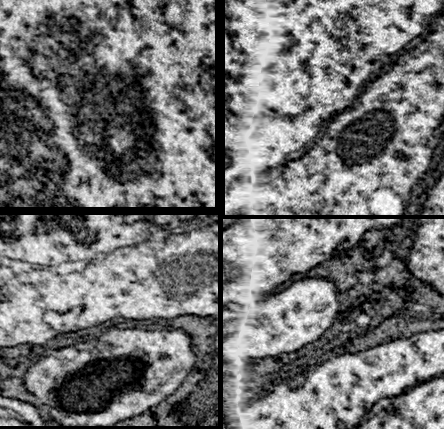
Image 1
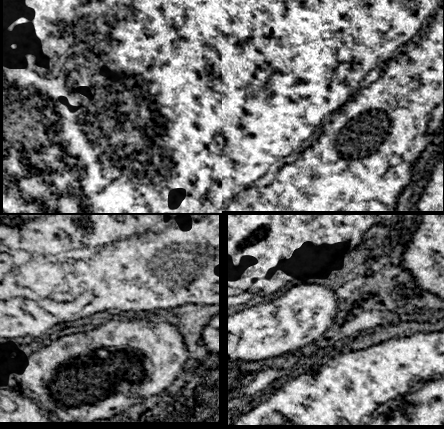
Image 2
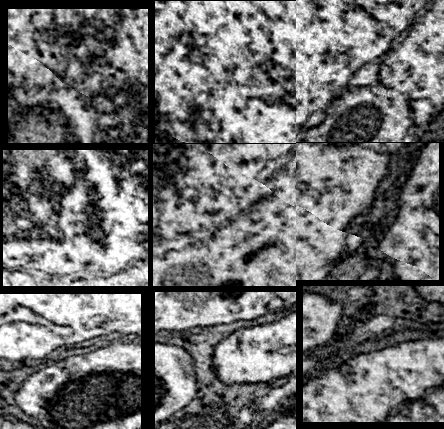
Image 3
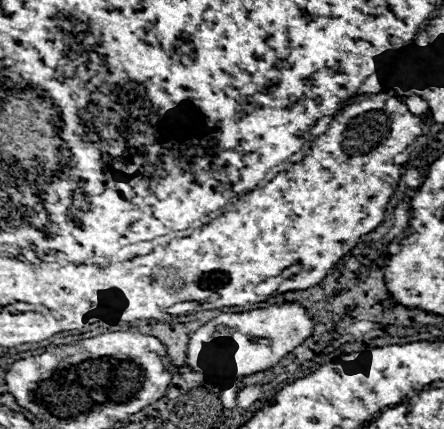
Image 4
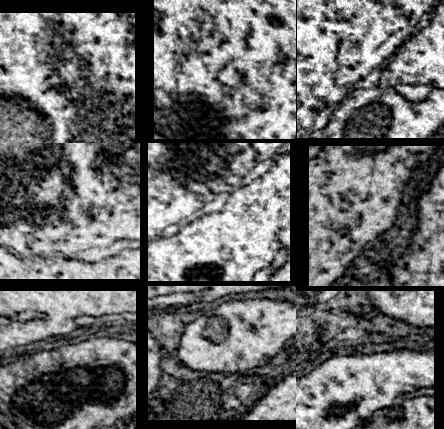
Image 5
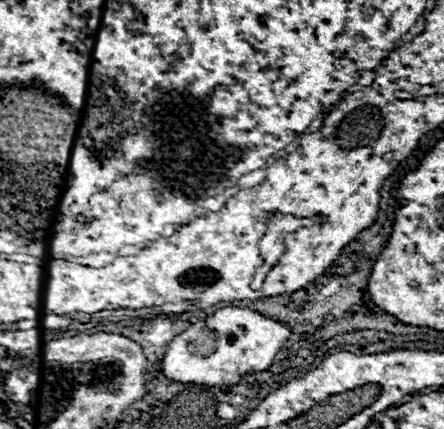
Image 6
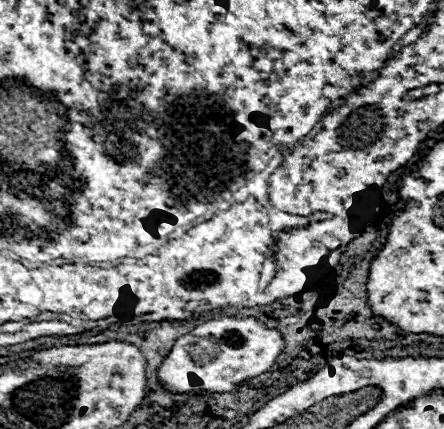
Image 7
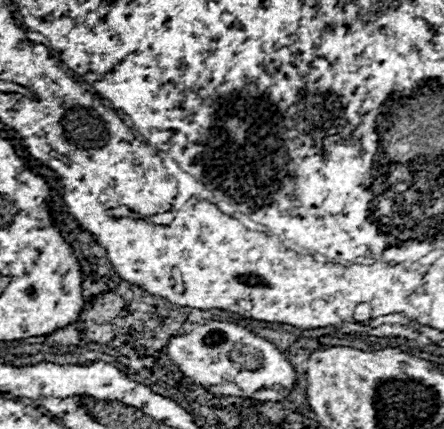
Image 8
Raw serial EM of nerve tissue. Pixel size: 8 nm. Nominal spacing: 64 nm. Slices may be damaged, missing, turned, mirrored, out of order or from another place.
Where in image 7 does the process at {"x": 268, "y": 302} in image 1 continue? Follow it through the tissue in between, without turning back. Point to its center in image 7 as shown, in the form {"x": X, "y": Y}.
{"x": 219, "y": 356}

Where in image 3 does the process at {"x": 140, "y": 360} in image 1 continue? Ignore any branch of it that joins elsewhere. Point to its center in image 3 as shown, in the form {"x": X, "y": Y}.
{"x": 83, "y": 402}

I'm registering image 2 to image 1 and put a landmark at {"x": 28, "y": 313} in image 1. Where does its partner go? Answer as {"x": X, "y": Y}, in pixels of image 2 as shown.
{"x": 29, "y": 302}

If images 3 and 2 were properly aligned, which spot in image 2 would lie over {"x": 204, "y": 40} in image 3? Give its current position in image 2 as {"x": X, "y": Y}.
{"x": 208, "y": 44}

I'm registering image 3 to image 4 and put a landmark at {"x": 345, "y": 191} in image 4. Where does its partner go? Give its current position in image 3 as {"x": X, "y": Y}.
{"x": 330, "y": 178}

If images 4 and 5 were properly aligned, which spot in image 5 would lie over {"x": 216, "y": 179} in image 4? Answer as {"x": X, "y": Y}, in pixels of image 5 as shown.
{"x": 210, "y": 173}

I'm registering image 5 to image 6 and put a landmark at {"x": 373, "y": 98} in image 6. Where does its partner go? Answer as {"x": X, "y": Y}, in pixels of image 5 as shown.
{"x": 379, "y": 94}

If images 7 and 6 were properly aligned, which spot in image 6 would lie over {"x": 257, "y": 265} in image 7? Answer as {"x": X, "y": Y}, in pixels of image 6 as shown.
{"x": 249, "y": 263}

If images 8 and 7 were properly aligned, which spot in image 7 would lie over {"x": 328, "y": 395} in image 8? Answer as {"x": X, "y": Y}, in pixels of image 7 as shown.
{"x": 115, "y": 395}

